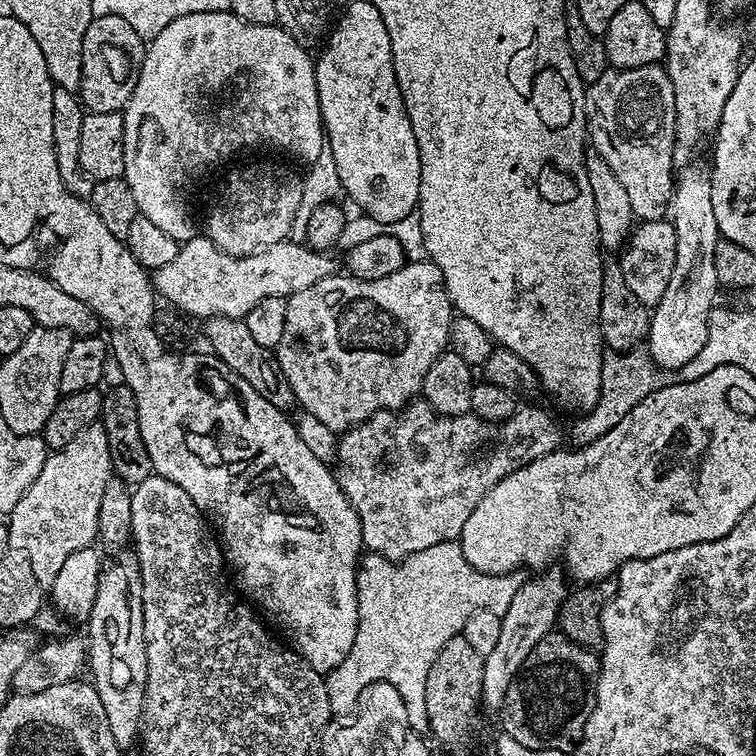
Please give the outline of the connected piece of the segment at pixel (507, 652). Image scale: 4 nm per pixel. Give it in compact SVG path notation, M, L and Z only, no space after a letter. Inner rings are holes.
M550 566L533 576L536 577L523 581L508 605L508 610L501 616L501 633L498 634L494 650L483 656L480 702L485 709L498 710L504 705L506 690L510 690L510 682L514 682L514 678L523 673L526 658L530 658L534 646L557 625L560 608L570 591L567 575L561 567Z

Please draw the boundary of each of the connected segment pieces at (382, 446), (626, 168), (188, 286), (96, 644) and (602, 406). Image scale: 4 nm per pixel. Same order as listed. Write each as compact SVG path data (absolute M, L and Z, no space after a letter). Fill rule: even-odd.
M417 398L407 406L399 409L399 411L385 410L375 412L363 424L358 424L356 427L348 429L339 437L338 465L340 464L340 474L338 470L338 483L341 491L346 494L346 498L354 506L354 510L360 519L360 529L364 539L363 547L369 553L379 554L386 557L387 560L399 562L405 560L410 554L418 554L418 550L430 550L430 546L438 546L438 542L459 541L462 526L466 526L466 518L470 518L471 512L474 511L474 506L478 506L478 502L482 502L482 498L486 498L486 494L495 484L502 482L502 478L506 478L506 474L534 462L534 458L542 458L546 454L557 451L560 447L560 424L544 408L524 408L524 406L520 406L517 407L515 414L510 418L493 422L471 414L438 416L436 411L428 405L427 400Z
M663 63L637 68L612 68L598 82L587 85L584 109L588 119L591 147L606 158L606 166L614 170L614 178L622 182L630 197L630 210L637 221L662 220L669 215L674 191L674 161L676 158L676 111L674 86Z
M196 234L193 235L192 239L185 240L181 243L180 249L178 250L178 258L172 259L166 266L155 269L151 273L150 279L157 297L164 299L165 296L174 307L181 308L188 316L200 316L200 318L225 316L228 319L243 320L246 314L250 314L250 310L254 310L254 306L258 306L258 302L262 302L262 298L287 298L295 294L298 290L306 290L309 286L314 286L314 282L322 282L322 278L337 275L338 264L336 268L335 262L330 257L331 255L328 252L316 252L314 249L309 248L307 243L293 242L291 239L280 240L274 246L263 248L261 252L255 252L249 256L231 256L222 251L213 240L208 239L207 235Z
M120 550L112 561L100 570L97 597L86 621L86 668L102 698L106 709L106 722L110 722L110 734L122 750L137 743L140 725L144 723L144 699L146 698L146 642L142 618L142 578L140 567L131 551Z
M635 348L628 352L612 352L605 355L599 398L596 400L595 407L585 413L586 418L578 421L571 428L570 434L574 440L572 442L577 447L584 447L609 433L614 426L618 426L618 423L622 422L622 419L638 402L642 402L642 399L656 391L660 382L658 375L660 375L660 370L656 367L652 357L643 349Z

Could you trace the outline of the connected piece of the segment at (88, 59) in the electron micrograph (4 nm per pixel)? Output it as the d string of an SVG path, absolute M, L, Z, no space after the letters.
M93 16L86 26L86 38L82 38L82 82L78 93L81 104L89 112L123 112L134 86L138 86L138 74L144 61L145 40L122 18L117 16Z

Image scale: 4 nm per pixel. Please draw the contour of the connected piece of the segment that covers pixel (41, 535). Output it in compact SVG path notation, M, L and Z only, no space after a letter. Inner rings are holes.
M97 422L86 426L86 430L79 432L78 438L66 442L64 448L49 451L46 462L42 466L42 474L34 478L34 486L30 486L30 490L22 494L18 506L14 506L14 510L7 513L8 540L12 543L13 549L27 560L41 588L51 590L58 570L70 554L83 548L93 547L98 536L98 514L102 510L102 494L106 494L106 486L112 479L114 479L114 473L110 442L106 438L103 423Z

